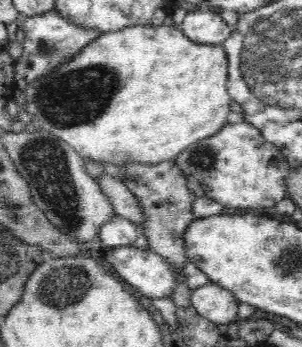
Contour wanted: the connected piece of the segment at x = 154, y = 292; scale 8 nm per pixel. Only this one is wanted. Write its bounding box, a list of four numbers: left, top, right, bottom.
[103,246,177,298]

